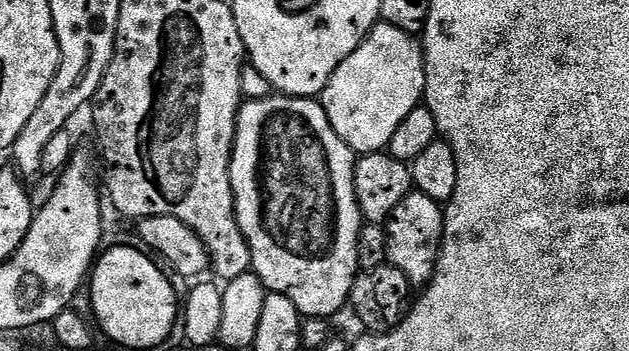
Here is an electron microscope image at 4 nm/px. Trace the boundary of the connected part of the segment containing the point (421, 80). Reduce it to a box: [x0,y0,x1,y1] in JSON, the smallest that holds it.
[320,22,426,154]

